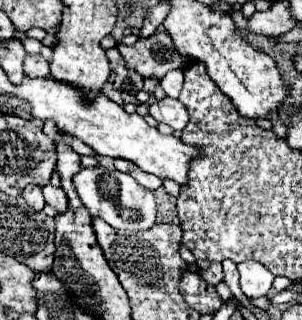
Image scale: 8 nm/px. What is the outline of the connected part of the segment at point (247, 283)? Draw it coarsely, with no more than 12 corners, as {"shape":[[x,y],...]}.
{"shape":[[256,261],[238,263],[246,297],[268,295],[274,275]]}

